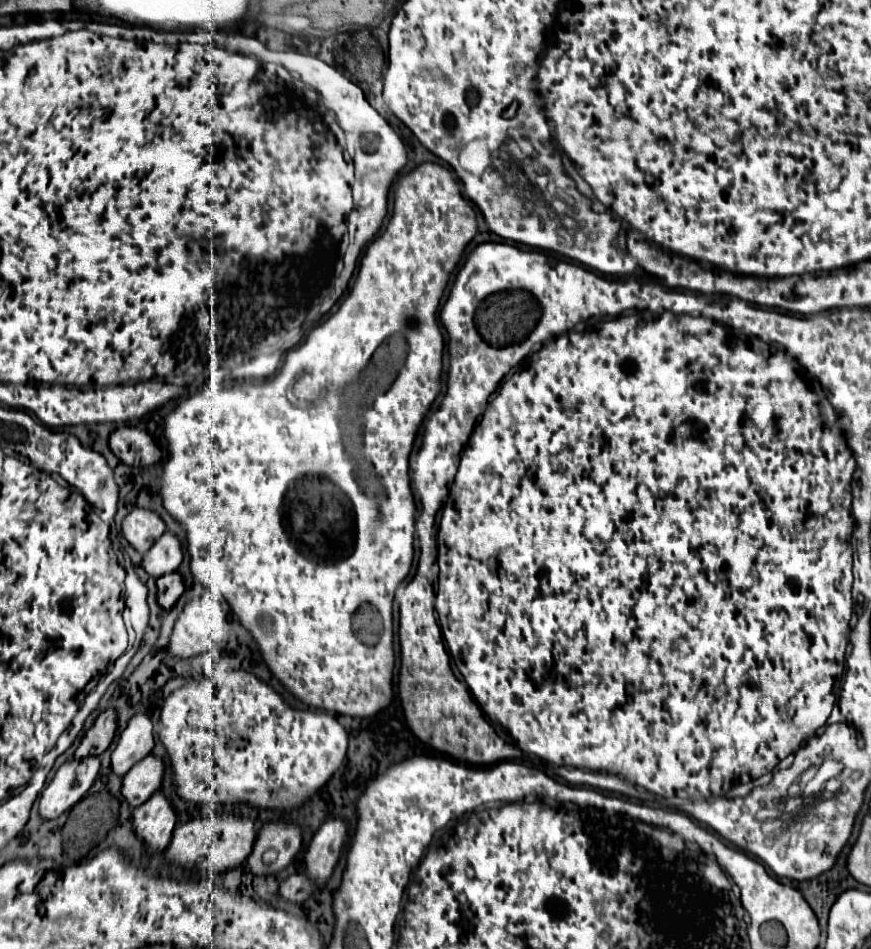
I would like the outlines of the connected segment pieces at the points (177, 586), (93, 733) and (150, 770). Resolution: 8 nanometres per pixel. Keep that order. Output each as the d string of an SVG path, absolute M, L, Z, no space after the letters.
M179 573L163 575L161 579L157 579L157 603L159 603L159 607L169 611L177 603L177 599L181 597L183 589L185 587L183 587Z
M107 709L103 711L97 721L93 723L93 727L85 733L81 745L77 747L73 759L85 759L85 757L95 757L95 755L101 755L113 741L113 735L115 735L115 729L117 729L117 723L115 723L115 711L113 709Z
M147 755L139 763L135 763L131 771L123 777L121 795L129 803L129 807L135 809L161 787L161 779L163 779L163 761L153 755Z

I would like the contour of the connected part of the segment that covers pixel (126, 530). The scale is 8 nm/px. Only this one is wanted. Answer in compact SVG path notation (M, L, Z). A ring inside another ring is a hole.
M133 509L123 519L121 533L131 543L131 547L143 555L165 533L165 523L149 509Z

